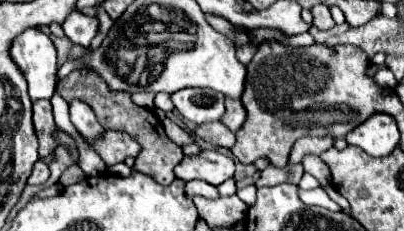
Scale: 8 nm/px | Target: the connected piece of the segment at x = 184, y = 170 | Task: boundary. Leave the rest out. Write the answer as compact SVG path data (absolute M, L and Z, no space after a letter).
M203 150L197 156L185 156L175 166L175 176L181 180L205 180L213 186L227 178L233 178L235 162L217 150Z

